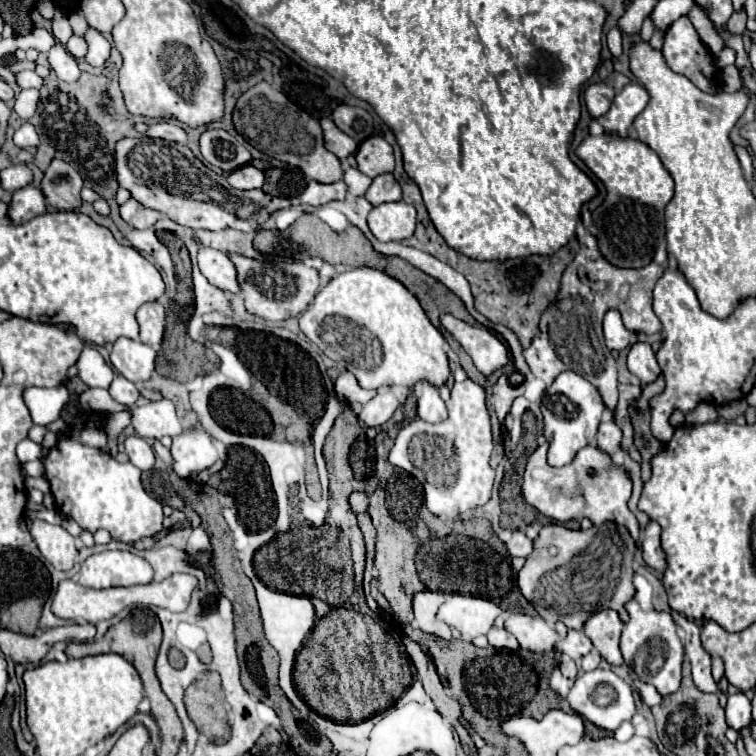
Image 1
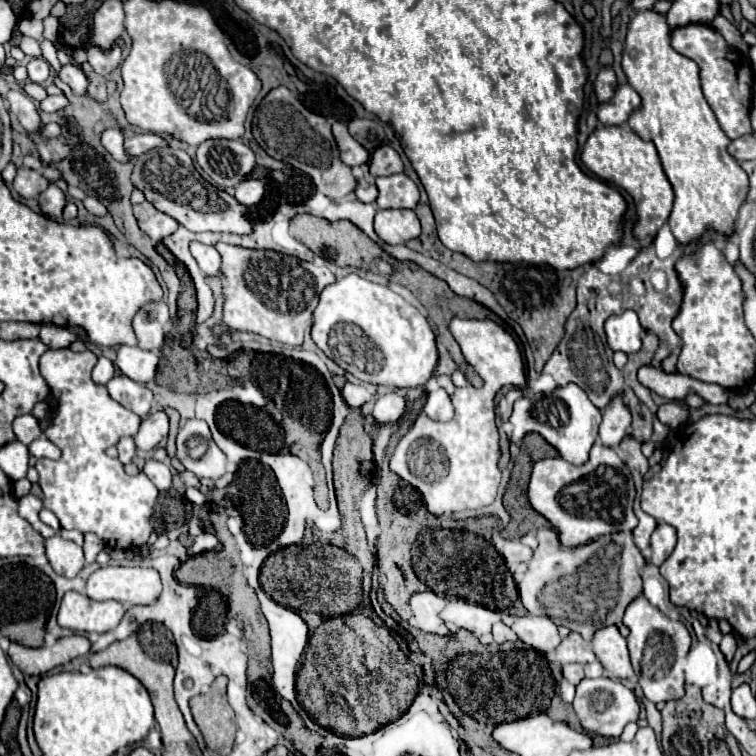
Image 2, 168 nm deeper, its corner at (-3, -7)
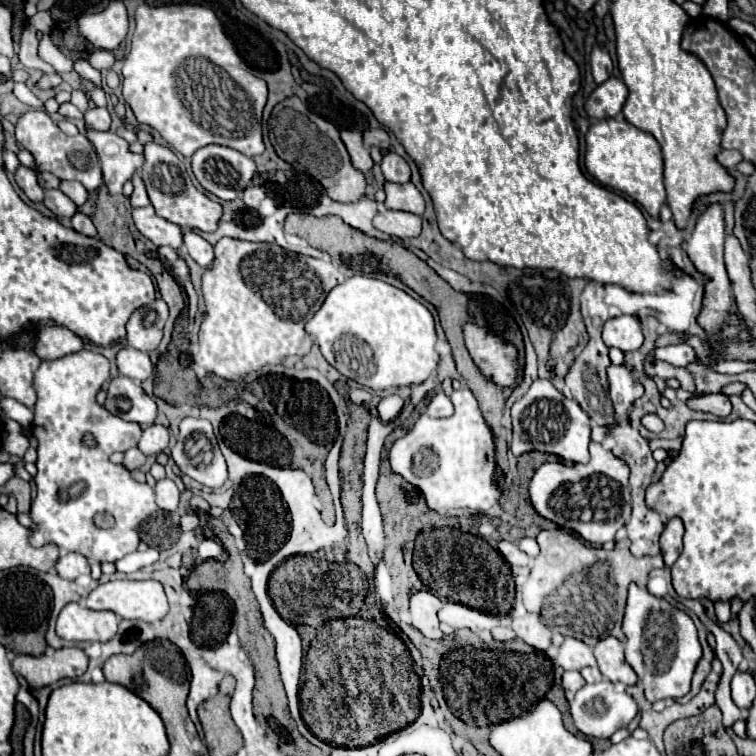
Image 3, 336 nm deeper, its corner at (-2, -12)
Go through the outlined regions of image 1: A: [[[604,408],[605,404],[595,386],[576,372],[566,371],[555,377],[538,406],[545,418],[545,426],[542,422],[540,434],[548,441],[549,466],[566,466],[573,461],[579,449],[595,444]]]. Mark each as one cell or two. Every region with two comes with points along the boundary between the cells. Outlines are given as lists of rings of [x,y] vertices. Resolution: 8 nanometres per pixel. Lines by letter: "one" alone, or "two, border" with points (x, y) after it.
A: one

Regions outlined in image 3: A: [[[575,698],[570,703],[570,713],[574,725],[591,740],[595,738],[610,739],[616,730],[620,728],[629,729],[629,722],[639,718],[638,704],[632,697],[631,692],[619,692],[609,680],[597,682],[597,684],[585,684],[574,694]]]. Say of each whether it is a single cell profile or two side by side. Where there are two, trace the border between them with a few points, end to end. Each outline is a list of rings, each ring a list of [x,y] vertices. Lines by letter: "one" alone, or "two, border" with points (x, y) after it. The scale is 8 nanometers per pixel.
A: one

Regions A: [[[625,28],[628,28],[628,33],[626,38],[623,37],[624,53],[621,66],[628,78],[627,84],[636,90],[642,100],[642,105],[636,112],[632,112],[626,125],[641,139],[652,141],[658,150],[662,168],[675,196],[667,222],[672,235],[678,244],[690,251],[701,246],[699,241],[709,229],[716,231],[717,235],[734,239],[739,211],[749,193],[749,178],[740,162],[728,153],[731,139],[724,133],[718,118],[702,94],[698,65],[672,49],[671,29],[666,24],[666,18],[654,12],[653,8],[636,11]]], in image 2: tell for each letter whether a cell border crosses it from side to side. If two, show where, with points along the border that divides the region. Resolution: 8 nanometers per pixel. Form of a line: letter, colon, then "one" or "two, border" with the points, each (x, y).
A: one

